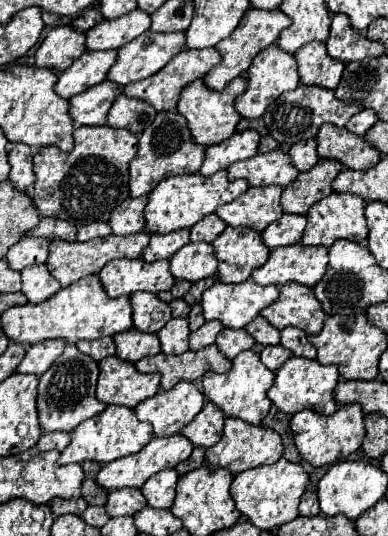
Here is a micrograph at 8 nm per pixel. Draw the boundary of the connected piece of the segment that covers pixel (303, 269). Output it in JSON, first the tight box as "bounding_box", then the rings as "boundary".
{"bounding_box":[251,246,327,288],"boundary":[[[281,246],[271,250],[269,260],[251,272],[255,284],[283,286],[285,282],[299,282],[313,288],[327,270],[327,248],[315,246]]]}

